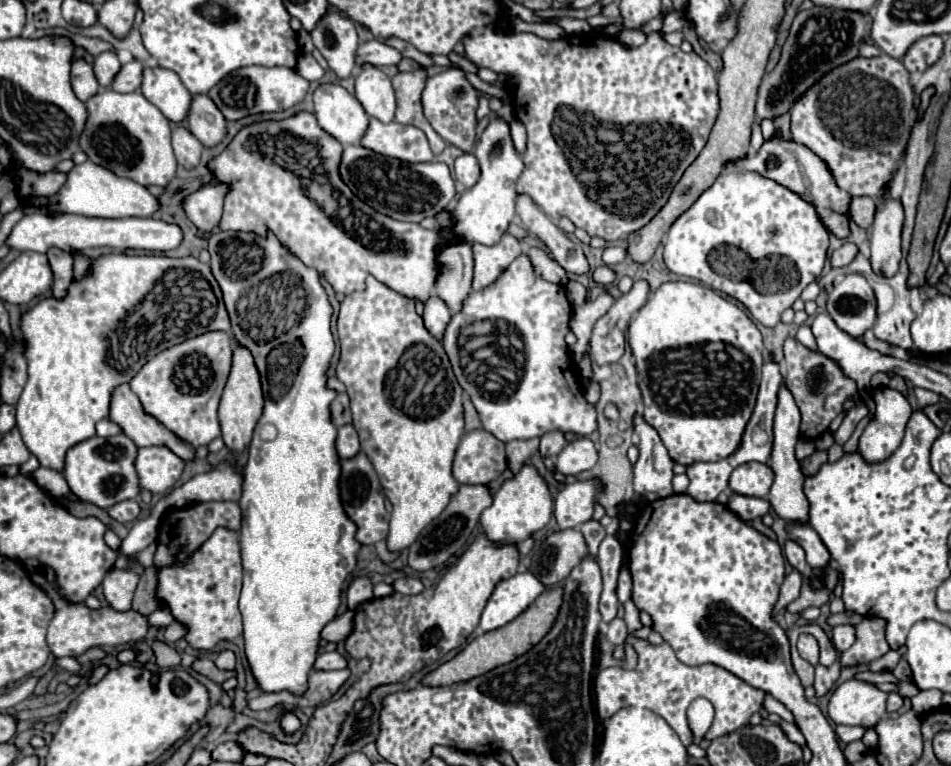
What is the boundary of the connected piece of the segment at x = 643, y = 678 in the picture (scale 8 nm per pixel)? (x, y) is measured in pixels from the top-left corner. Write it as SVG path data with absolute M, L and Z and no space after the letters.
M628 636L628 642L638 652L638 666L634 670L610 666L610 668L600 670L596 676L594 690L596 690L596 708L598 708L600 718L610 718L614 712L626 706L648 708L656 712L658 716L662 716L670 724L670 728L680 736L682 744L688 746L692 744L692 732L686 722L686 708L694 698L698 696L708 698L716 710L714 724L706 734L708 740L726 736L746 726L750 716L758 712L764 704L766 694L762 690L748 686L744 680L740 680L732 672L726 672L720 666L714 666L714 664L686 666L676 658L676 653L668 644L652 646L648 640L636 640L632 636Z

